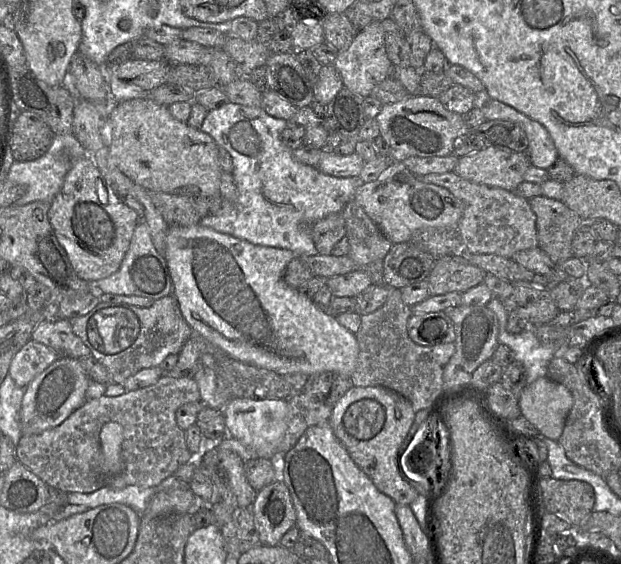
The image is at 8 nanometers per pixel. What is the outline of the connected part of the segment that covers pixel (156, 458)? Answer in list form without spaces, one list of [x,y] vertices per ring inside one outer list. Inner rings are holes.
[[[162,375],[155,384],[145,388],[128,391],[120,396],[102,395],[86,400],[59,426],[39,434],[22,435],[16,446],[16,457],[27,469],[53,488],[67,494],[93,493],[105,485],[102,475],[101,429],[108,422],[117,422],[124,429],[121,455],[126,473],[135,478],[134,485],[138,487],[156,486],[164,479],[173,476],[181,465],[197,458],[187,447],[185,431],[176,423],[177,409],[187,403],[201,403],[201,394],[196,381],[193,378],[173,378]]]

